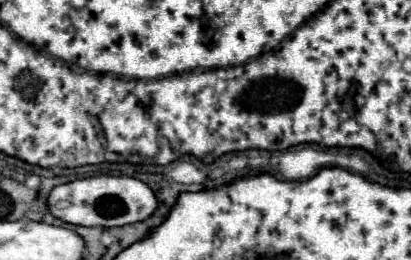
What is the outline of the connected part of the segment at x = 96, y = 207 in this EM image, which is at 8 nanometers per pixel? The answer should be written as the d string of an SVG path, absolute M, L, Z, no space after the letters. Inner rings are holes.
M96 175L88 179L76 179L64 185L56 185L48 195L50 213L70 225L84 227L122 227L136 221L144 221L156 209L156 197L152 189L134 177Z

